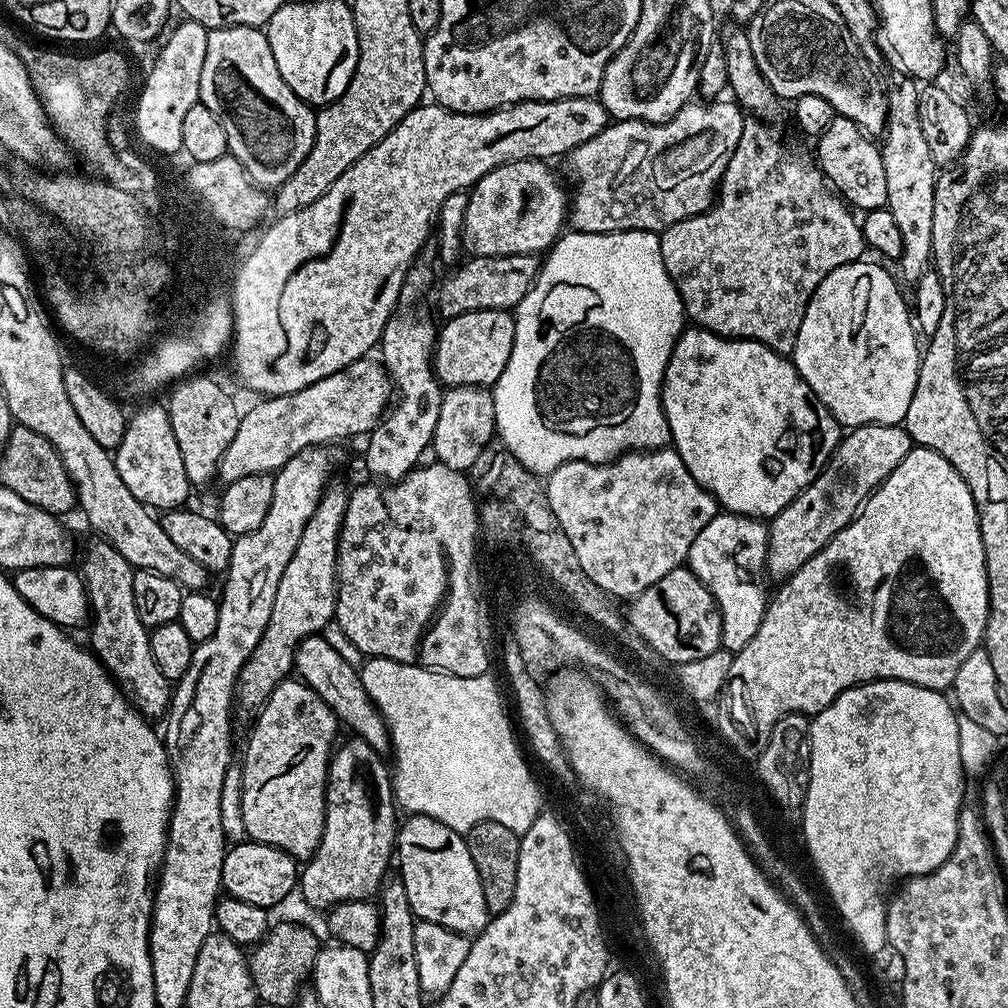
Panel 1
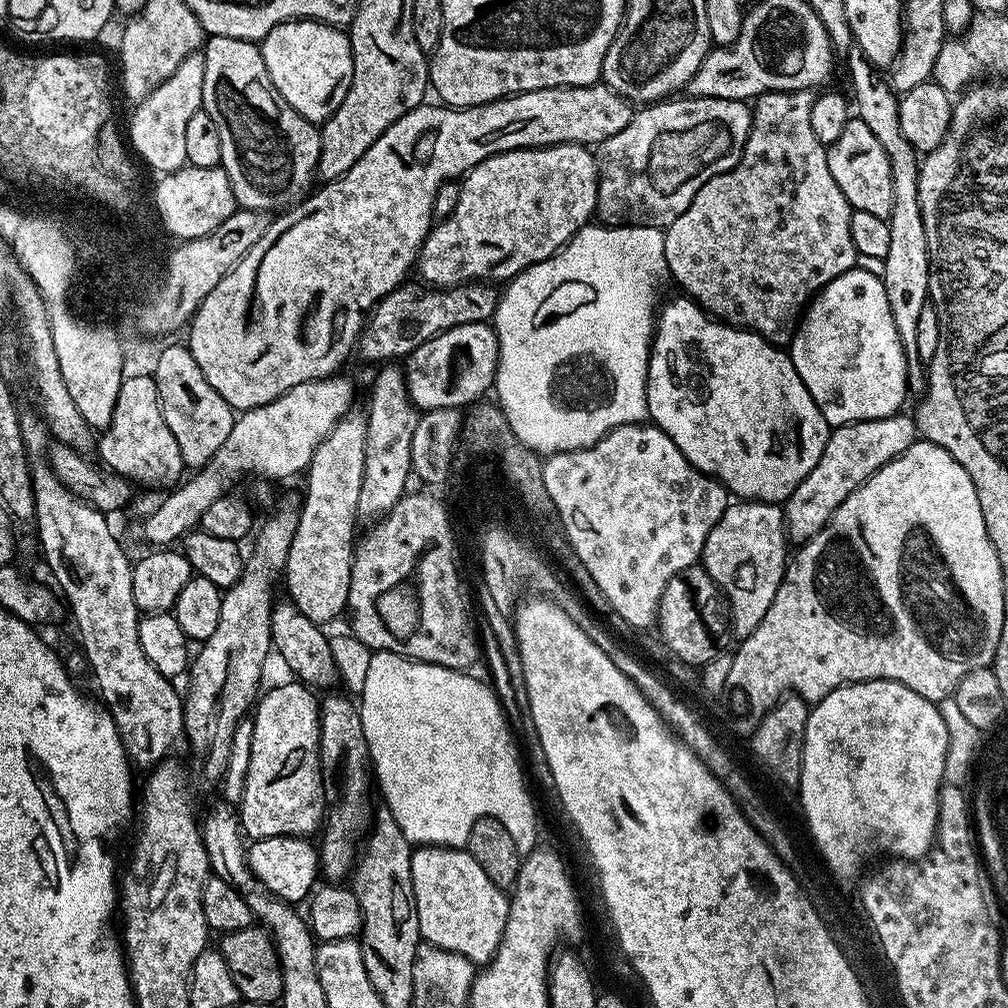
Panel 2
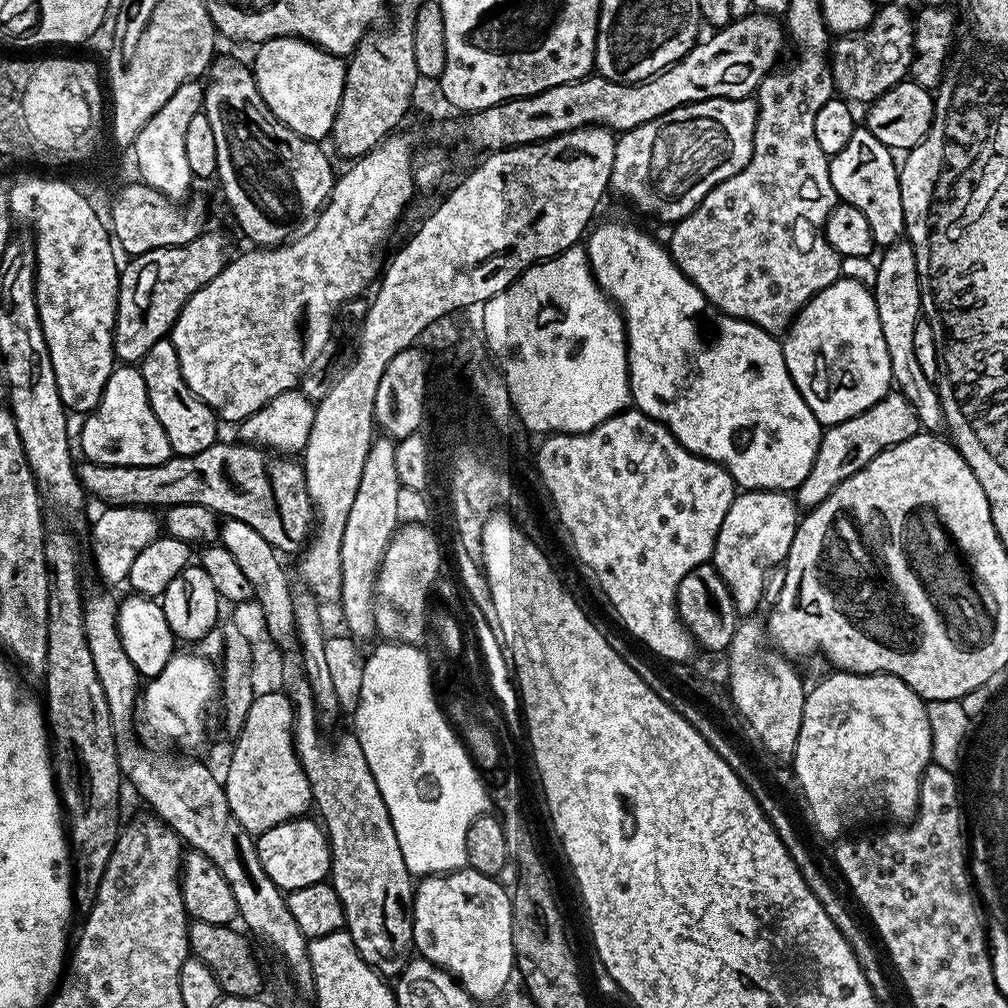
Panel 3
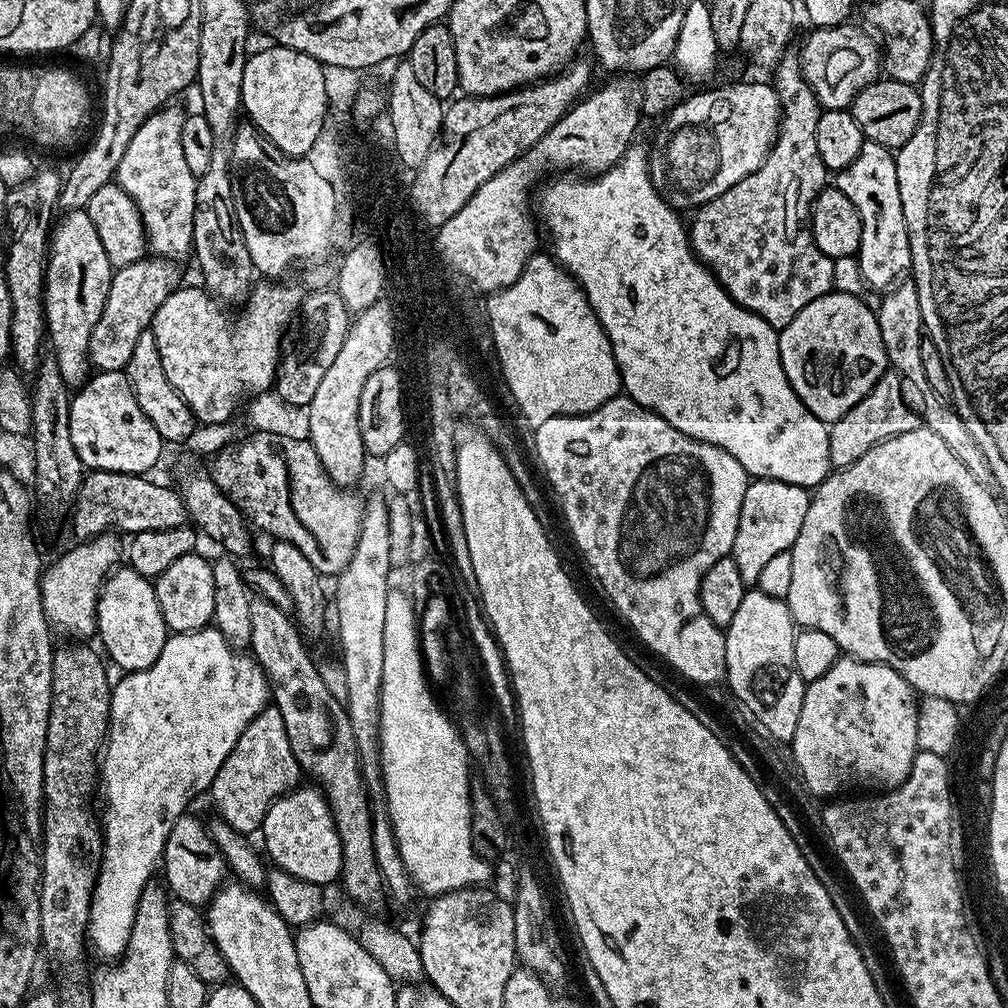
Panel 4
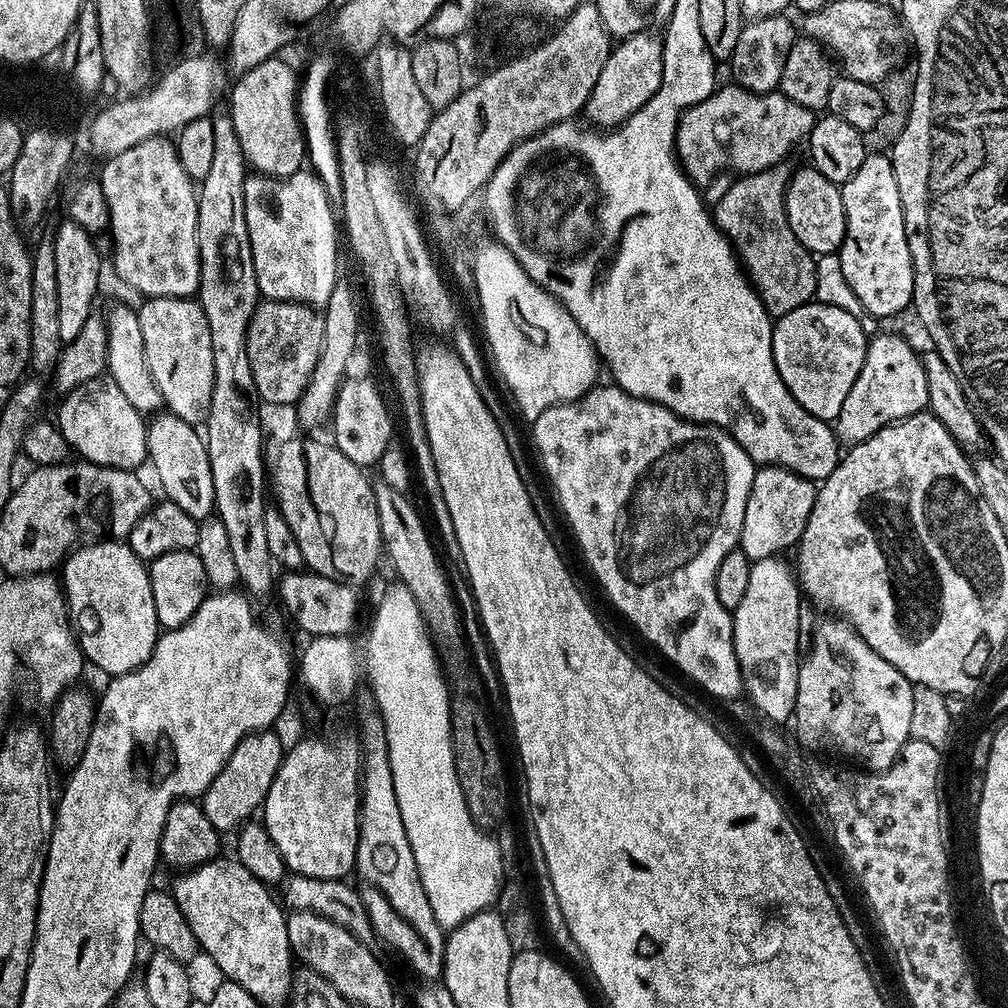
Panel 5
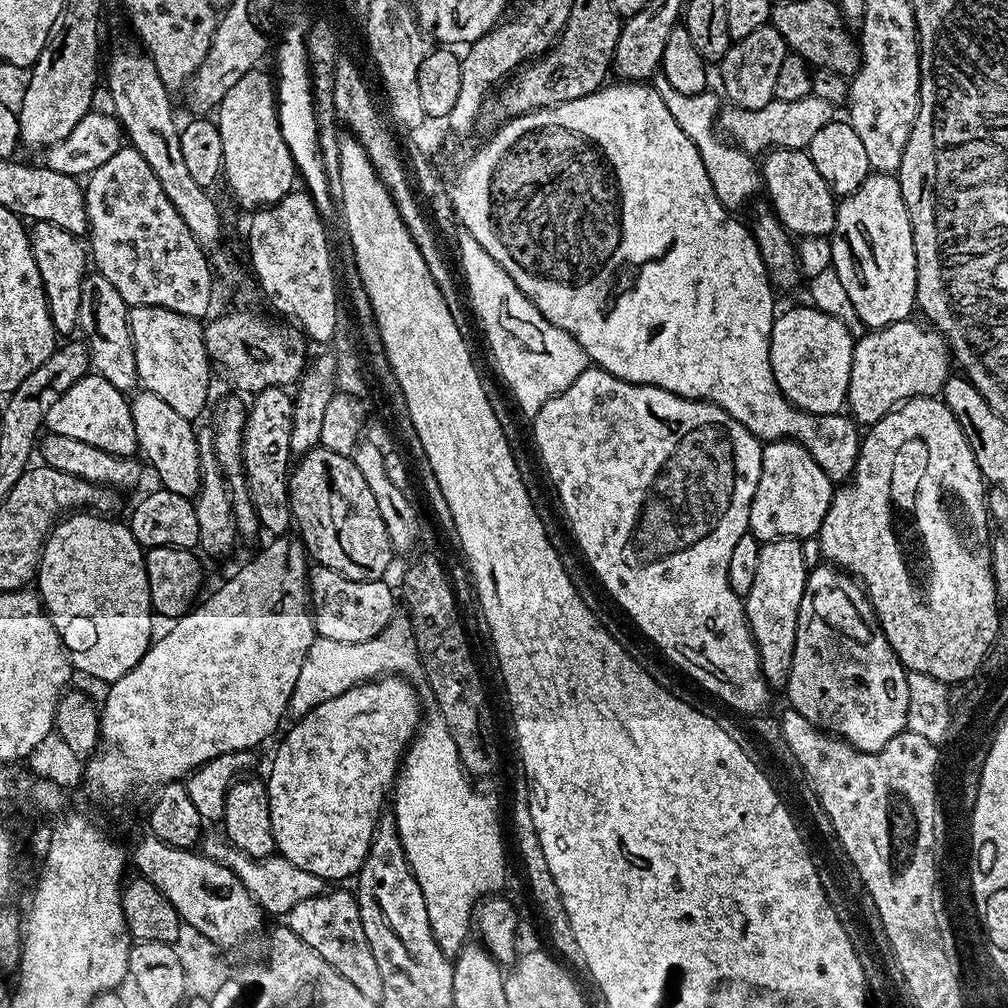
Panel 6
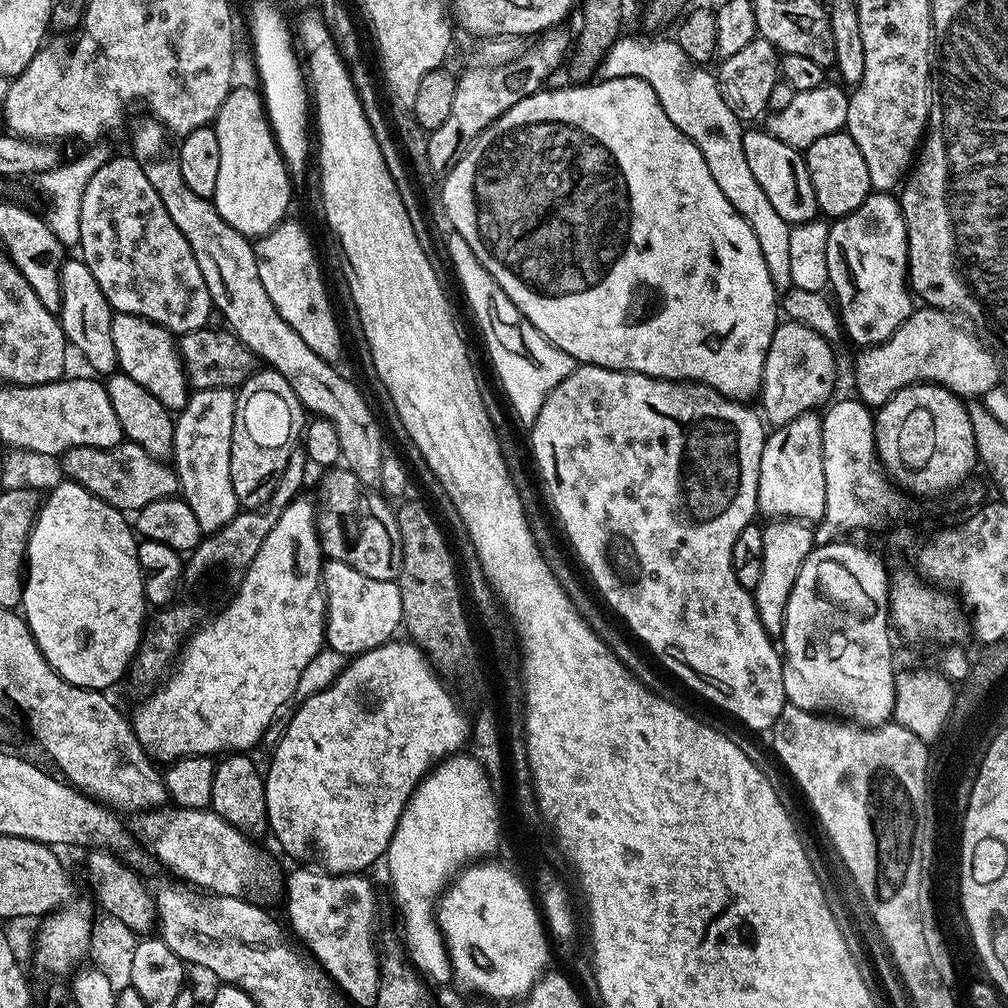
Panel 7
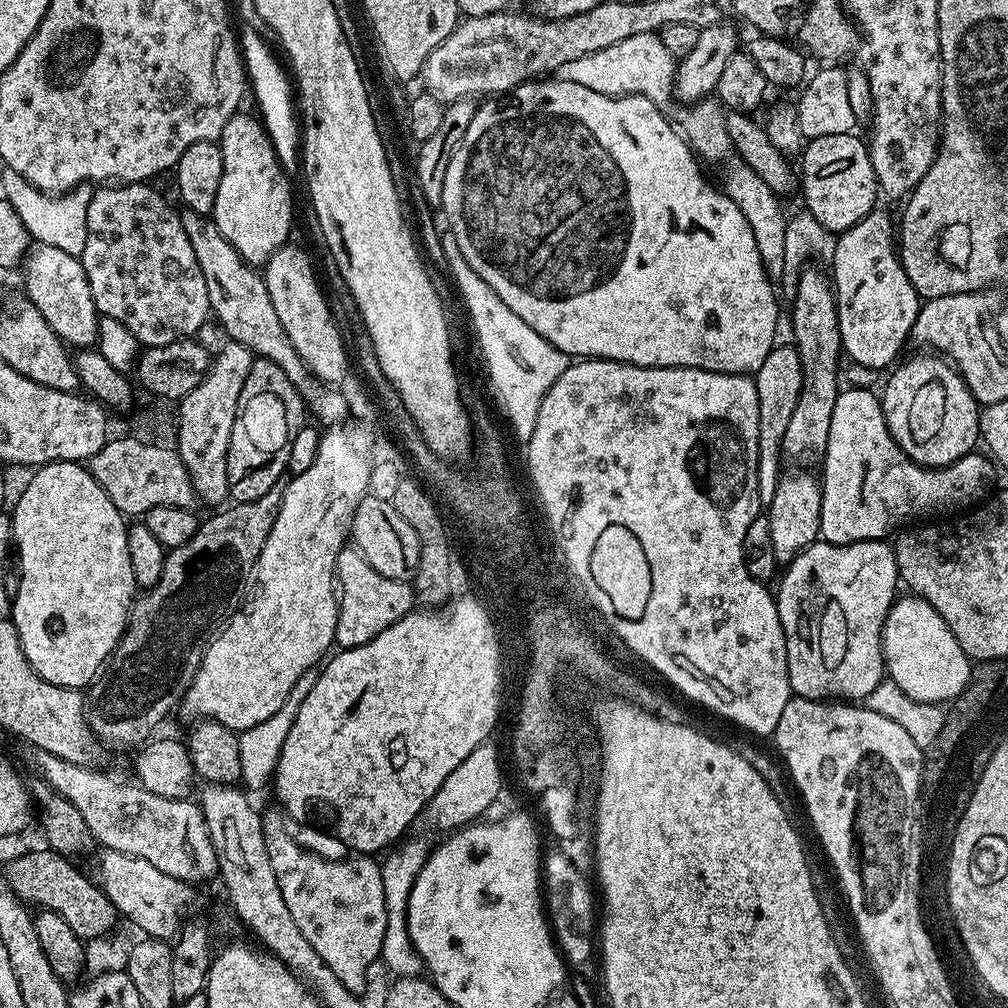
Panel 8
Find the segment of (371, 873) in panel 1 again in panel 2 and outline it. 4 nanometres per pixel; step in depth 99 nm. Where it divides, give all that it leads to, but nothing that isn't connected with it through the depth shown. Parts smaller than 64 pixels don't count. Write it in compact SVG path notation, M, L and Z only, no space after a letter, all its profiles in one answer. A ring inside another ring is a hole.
M344 694L339 695L328 696L325 700L323 697L319 701L320 774L326 781L324 795L328 805L326 823L322 828L324 845L321 843L318 851L320 870L323 879L328 882L343 881L351 873L358 855L358 841L374 819L374 803L372 804L372 796L368 793L370 761L366 734L362 734L360 709L355 699Z

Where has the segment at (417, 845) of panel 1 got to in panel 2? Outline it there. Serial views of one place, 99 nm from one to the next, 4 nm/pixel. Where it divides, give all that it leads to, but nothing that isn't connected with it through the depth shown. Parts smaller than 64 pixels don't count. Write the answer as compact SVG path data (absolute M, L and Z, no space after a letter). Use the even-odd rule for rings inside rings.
M417 847L412 853L410 878L414 886L421 941L442 950L450 950L454 954L462 954L462 958L466 958L474 966L487 964L498 950L500 939L506 930L510 900L505 889L494 886L494 882L486 878L482 866L478 866L478 862L474 862L472 855L464 848Z

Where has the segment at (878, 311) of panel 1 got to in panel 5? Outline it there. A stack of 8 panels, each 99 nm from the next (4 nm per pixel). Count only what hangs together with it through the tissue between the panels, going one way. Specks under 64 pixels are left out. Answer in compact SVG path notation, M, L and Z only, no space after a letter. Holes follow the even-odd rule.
M809 302L798 306L773 323L772 353L778 366L778 374L782 374L782 382L786 382L795 400L819 420L832 422L835 421L838 410L842 410L842 402L846 402L846 394L850 394L850 386L854 386L858 370L862 370L870 336L869 333L864 333L864 328L854 313L847 312L836 304L816 303Z

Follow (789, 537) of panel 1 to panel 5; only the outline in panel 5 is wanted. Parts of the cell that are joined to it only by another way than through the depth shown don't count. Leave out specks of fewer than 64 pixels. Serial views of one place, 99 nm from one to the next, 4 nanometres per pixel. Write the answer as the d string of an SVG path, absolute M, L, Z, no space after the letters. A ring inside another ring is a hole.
M892 332L873 335L868 341L862 370L858 370L858 378L854 378L854 386L850 386L850 394L846 394L846 402L842 402L842 410L836 415L836 438L844 446L861 444L878 430L923 412L927 406L926 370L921 353Z

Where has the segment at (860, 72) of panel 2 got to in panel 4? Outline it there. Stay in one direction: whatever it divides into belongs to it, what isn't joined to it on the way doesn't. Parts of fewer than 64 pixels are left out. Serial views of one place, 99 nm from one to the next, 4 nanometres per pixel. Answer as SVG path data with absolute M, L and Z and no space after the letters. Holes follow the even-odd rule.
M904 278L895 286L887 289L880 300L880 308L875 309L878 330L882 334L882 346L888 355L888 368L900 378L902 398L912 410L919 414L923 427L930 429L946 446L950 446L954 458L978 478L978 482L988 486L993 483L990 462L986 462L986 454L978 447L978 442L966 430L966 422L952 407L945 402L938 393L926 382L926 370L922 367L922 340L925 339L924 319L922 310L918 306L918 290L911 279Z

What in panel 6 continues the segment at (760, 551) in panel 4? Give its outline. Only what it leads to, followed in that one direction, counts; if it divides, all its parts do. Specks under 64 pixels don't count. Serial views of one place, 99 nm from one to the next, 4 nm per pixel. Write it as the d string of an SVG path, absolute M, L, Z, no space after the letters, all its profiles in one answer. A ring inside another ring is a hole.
M774 440L763 445L762 474L758 478L758 490L754 490L754 498L750 502L750 518L748 532L756 540L798 540L807 541L807 536L815 537L826 518L826 510L830 510L830 502L834 491L834 481L814 462L810 453L792 440Z

